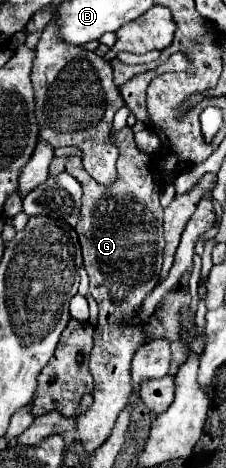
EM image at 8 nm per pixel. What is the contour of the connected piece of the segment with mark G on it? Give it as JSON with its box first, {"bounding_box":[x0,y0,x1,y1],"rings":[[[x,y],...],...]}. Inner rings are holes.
{"bounding_box":[66,127,164,451],"rings":[[[124,127],[120,133],[116,133],[116,147],[120,149],[118,159],[118,181],[112,187],[98,185],[84,169],[80,157],[70,157],[66,163],[66,171],[76,177],[84,189],[82,195],[82,217],[78,225],[74,227],[82,245],[82,257],[84,257],[84,269],[90,275],[90,293],[98,301],[100,317],[94,333],[94,347],[90,353],[90,373],[94,377],[94,403],[92,407],[78,415],[76,429],[78,437],[84,441],[86,451],[96,451],[106,437],[110,437],[114,429],[114,421],[118,419],[118,413],[130,403],[130,393],[134,391],[134,385],[130,381],[130,365],[134,359],[134,353],[146,343],[144,325],[132,325],[128,319],[138,315],[138,309],[146,295],[152,293],[152,289],[158,283],[160,267],[162,267],[162,251],[164,251],[164,237],[162,237],[162,207],[158,203],[160,195],[160,177],[152,169],[152,157],[140,151],[134,143],[134,133],[130,127]]]}

